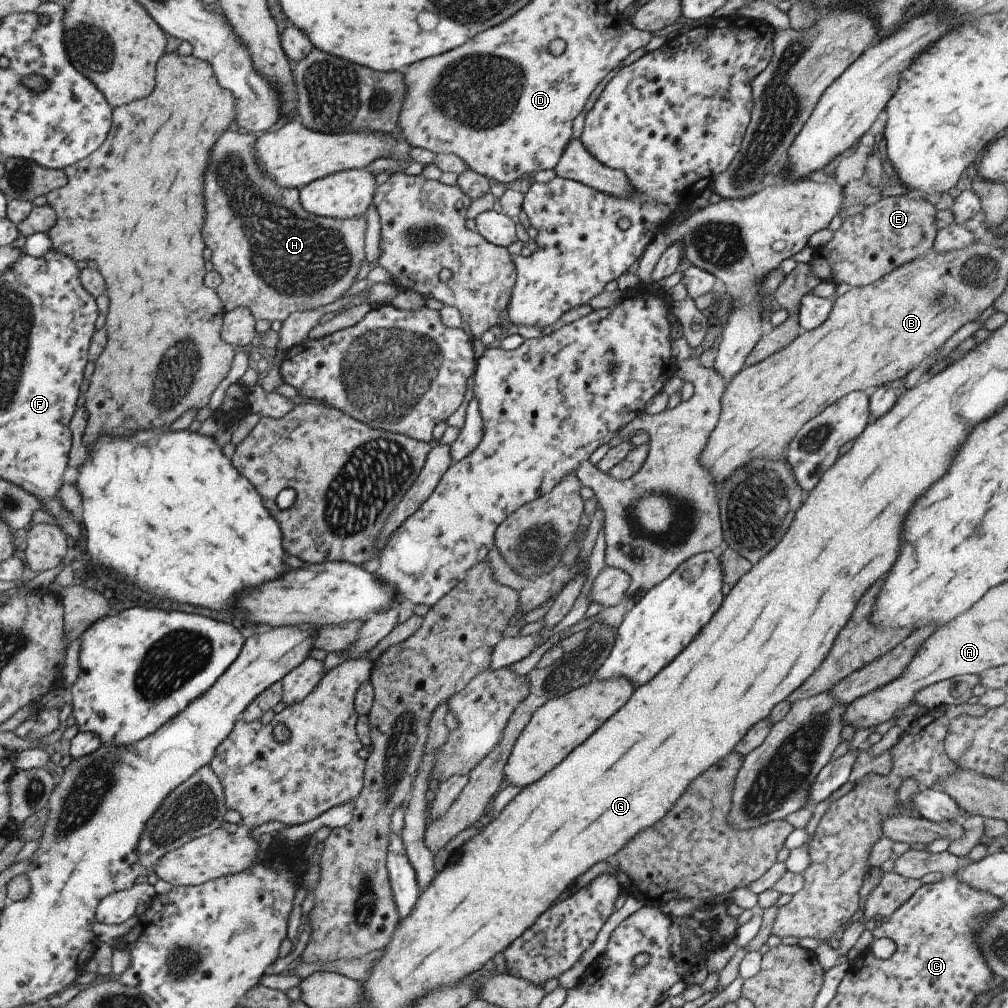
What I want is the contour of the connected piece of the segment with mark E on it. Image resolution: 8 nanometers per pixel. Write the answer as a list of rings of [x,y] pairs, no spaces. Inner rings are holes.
[[[908,191],[899,196],[881,198],[856,215],[842,218],[842,223],[833,232],[831,240],[825,246],[813,249],[812,259],[809,262],[810,273],[822,281],[832,282],[835,285],[844,282],[853,288],[875,282],[889,271],[913,259],[924,257],[932,250],[932,242],[937,232],[936,224],[933,222],[937,211],[933,205],[933,201],[927,200],[921,194]]]

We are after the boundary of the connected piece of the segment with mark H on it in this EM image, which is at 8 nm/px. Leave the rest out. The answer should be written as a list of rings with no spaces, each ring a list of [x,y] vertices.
[[[226,130],[225,134],[215,142],[213,150],[211,150],[211,160],[209,160],[209,170],[205,176],[205,184],[203,184],[203,196],[205,196],[205,222],[203,222],[203,242],[206,248],[211,250],[211,261],[213,271],[219,274],[221,282],[214,288],[218,300],[226,313],[235,307],[245,307],[251,313],[255,320],[263,319],[267,322],[273,320],[282,321],[292,312],[311,310],[317,306],[331,304],[337,300],[353,283],[353,279],[357,274],[359,265],[364,262],[365,254],[363,253],[363,234],[365,234],[365,218],[351,217],[348,219],[332,219],[329,217],[320,217],[319,215],[307,212],[298,201],[298,190],[287,189],[279,186],[275,181],[270,181],[256,165],[254,161],[254,144],[257,135],[255,134],[239,134],[235,130]]]

